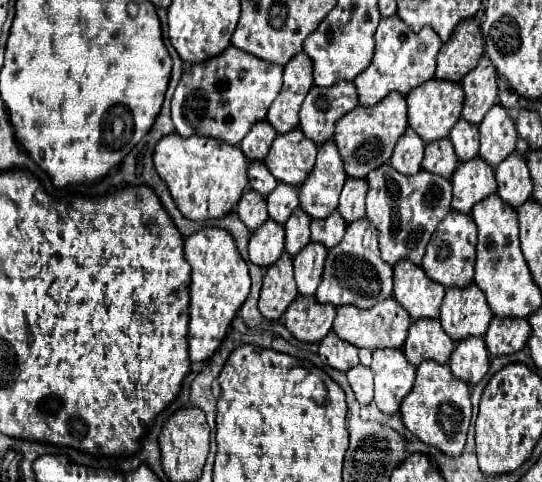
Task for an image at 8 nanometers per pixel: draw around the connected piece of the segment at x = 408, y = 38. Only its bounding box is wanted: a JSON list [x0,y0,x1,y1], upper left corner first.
[353,16,443,106]

